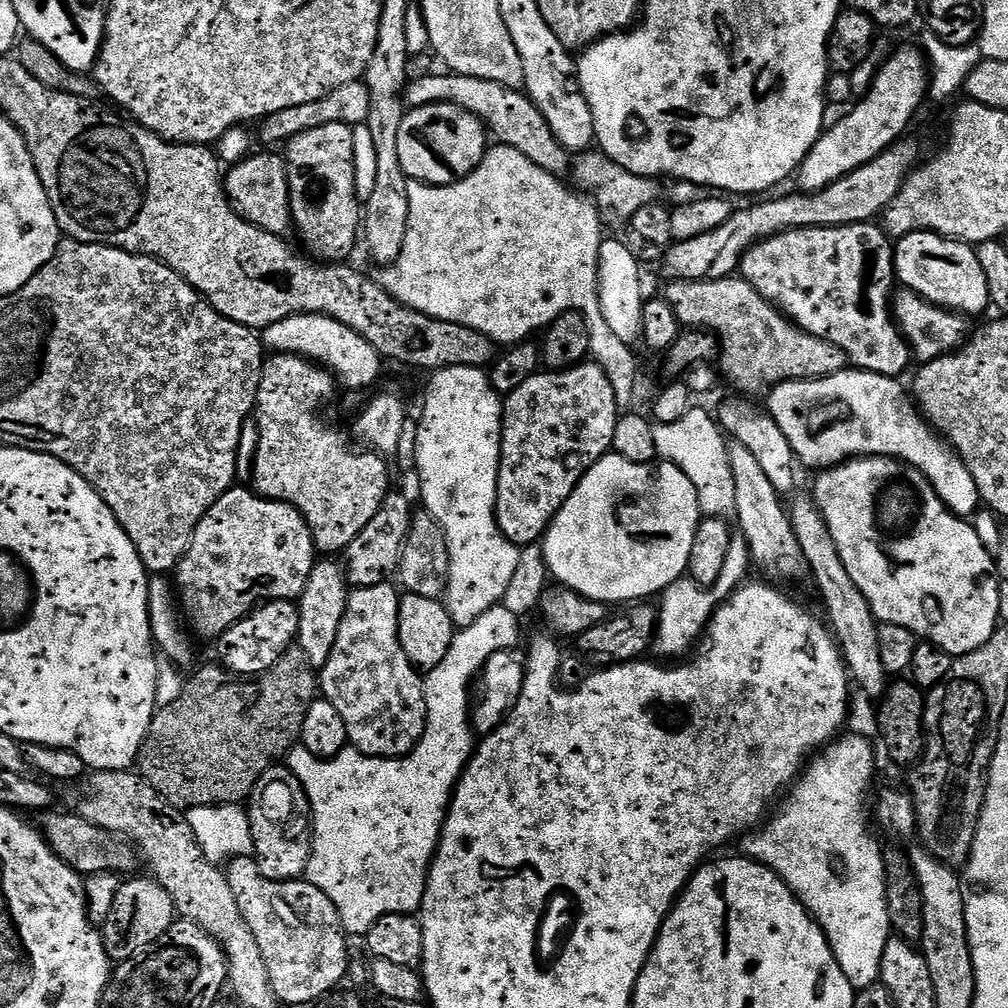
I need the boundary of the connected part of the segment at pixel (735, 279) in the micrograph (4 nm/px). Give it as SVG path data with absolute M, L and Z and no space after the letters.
M739 275L722 277L721 280L674 280L664 286L662 298L670 310L674 310L681 326L703 329L715 336L719 344L719 371L723 375L725 372L729 382L736 387L733 389L741 393L764 394L782 382L820 380L849 367L847 354L838 350L838 346L793 324Z

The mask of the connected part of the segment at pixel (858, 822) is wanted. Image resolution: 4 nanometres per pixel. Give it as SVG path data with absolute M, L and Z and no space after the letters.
M841 735L839 738L827 745L819 754L811 757L810 763L800 773L795 784L787 789L786 795L779 801L780 809L773 811L755 830L749 831L743 837L743 855L749 860L757 860L760 864L765 864L770 870L777 874L788 883L788 889L796 895L796 899L803 904L811 916L820 923L820 929L826 934L830 942L832 952L836 955L838 966L842 966L842 974L852 983L853 989L871 988L880 979L880 967L882 966L882 950L886 950L886 942L890 939L892 923L888 913L888 886L886 883L886 859L880 853L880 844L872 837L872 832L868 829L870 824L870 796L868 800L867 792L872 788L872 779L876 776L876 752L872 749L872 744L864 736Z

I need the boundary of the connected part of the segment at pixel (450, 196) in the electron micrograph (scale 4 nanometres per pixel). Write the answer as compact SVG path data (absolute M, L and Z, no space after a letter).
M497 143L495 146L489 147L488 151L484 153L482 162L470 175L461 180L455 180L453 184L409 183L410 218L406 230L406 242L402 242L402 252L398 254L395 264L385 267L381 271L384 273L378 276L378 282L399 304L432 316L436 320L454 322L458 326L478 330L482 334L486 334L486 338L493 340L497 346L513 346L527 341L536 331L539 333L541 330L547 329L548 325L553 324L564 312L581 312L590 330L591 359L603 368L606 378L610 378L610 386L614 386L616 405L622 410L628 410L631 409L628 407L632 404L632 395L636 392L636 356L632 353L635 351L626 342L622 342L622 338L617 338L611 332L610 326L606 326L606 318L602 318L600 299L598 298L598 258L600 257L600 241L602 239L602 233L600 233L602 216L591 199L585 198L579 191L569 187L567 183L564 185L564 182L553 172L542 170L542 166L534 166L534 162L530 162L530 158L526 158L526 154L518 154L518 150Z

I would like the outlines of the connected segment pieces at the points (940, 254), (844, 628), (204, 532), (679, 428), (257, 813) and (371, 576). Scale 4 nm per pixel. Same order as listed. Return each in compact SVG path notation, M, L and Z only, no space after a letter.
M911 232L909 236L899 237L894 251L896 275L907 291L916 292L923 300L950 308L968 318L990 308L986 274L982 274L973 245L939 236L936 232Z
M811 495L799 496L790 504L794 534L798 534L798 546L802 546L808 572L816 579L816 588L824 599L830 631L840 646L840 654L844 657L844 666L848 670L851 683L855 687L857 684L870 699L879 701L888 691L890 683L888 671L882 664L878 650L880 624L870 610L870 602L866 602L866 594L862 594L862 590L854 586L854 578L850 578L846 566L842 566L842 554L838 554L838 546L834 546L834 538L830 538L830 530L818 510L815 499Z
M233 486L198 522L186 554L174 569L174 588L182 616L204 640L219 641L220 635L242 618L246 618L261 604L270 600L299 601L304 593L312 568L318 563L316 543L297 508L280 500L266 500L256 495L251 487Z
M700 406L673 424L656 424L654 427L656 455L661 461L678 466L690 482L694 482L694 490L698 494L701 513L705 517L718 516L728 518L736 511L734 504L734 474L730 474L730 458L728 457L729 441L722 431L717 417L703 412Z
M286 766L268 768L254 786L246 801L246 815L253 830L254 859L262 874L271 880L299 880L307 873L308 859L312 856L312 807L302 782Z
M389 491L382 506L378 506L378 514L374 514L374 518L366 522L362 534L358 534L358 538L354 538L354 542L350 542L346 550L346 557L348 556L346 575L352 588L386 584L399 573L402 550L408 537L413 515L414 507L412 508L411 502L400 492Z

